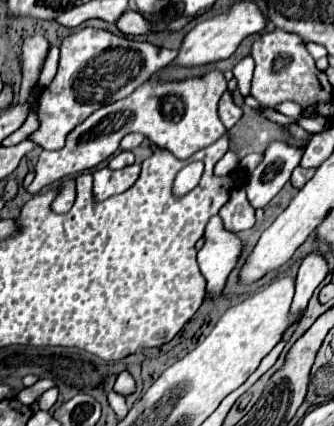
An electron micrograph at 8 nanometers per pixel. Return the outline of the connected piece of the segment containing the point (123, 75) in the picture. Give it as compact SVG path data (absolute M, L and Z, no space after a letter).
M83 28L69 34L61 44L57 80L39 96L39 130L29 138L45 150L59 150L65 144L65 136L81 124L95 110L127 98L133 90L149 82L149 78L169 64L177 56L175 50L159 48L151 42L129 40L127 36L115 36L109 30Z

